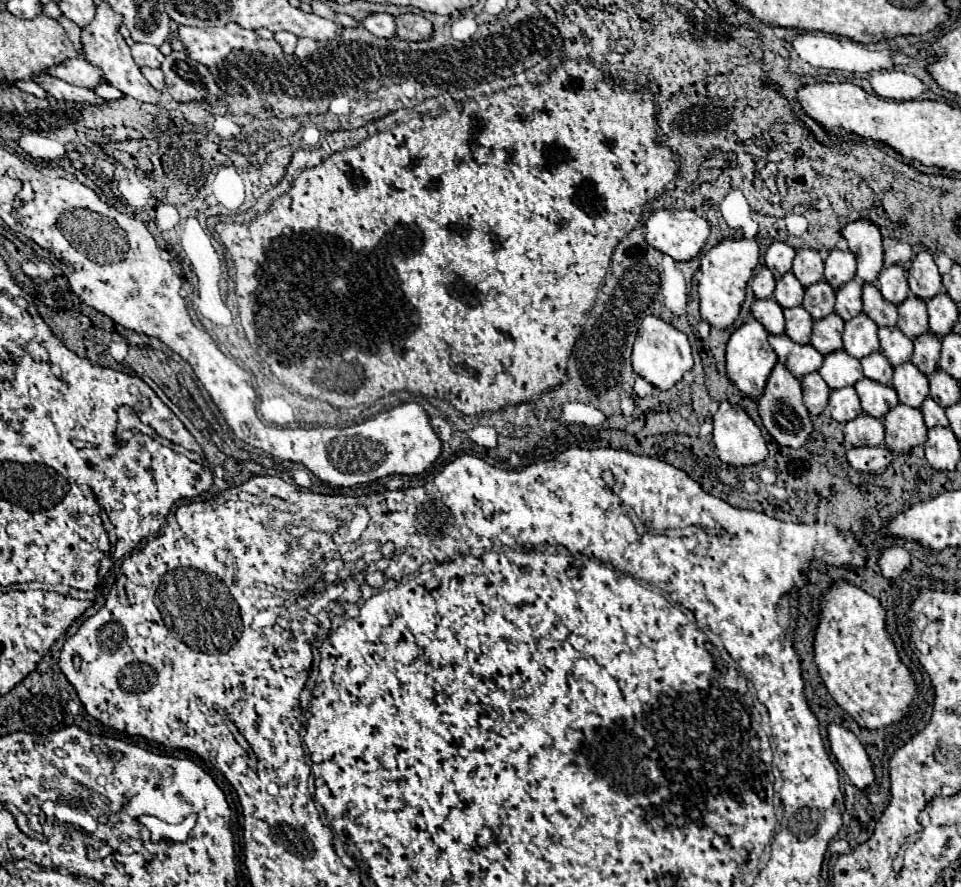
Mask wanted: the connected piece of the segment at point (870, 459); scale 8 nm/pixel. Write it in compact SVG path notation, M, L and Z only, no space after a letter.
M882 445L880 447L854 447L846 453L846 459L854 471L878 475L890 465L894 455Z

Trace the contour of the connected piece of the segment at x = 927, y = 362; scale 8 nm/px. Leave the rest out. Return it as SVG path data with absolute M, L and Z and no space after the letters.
M924 333L924 335L916 337L912 363L924 375L932 375L938 369L938 359L940 359L940 339L932 333Z

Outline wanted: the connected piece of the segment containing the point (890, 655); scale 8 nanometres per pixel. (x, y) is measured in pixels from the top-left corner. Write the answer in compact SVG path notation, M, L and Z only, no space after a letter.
M846 581L834 583L832 591L826 591L822 597L822 619L814 637L814 661L828 693L860 727L882 729L914 713L914 699L918 695L916 681L912 671L900 661L898 649L890 639L884 605L876 597Z

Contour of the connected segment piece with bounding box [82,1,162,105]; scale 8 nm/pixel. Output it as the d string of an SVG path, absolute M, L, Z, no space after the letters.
M104 1L98 11L96 11L96 17L94 21L82 29L82 45L86 49L86 59L100 67L104 71L104 77L110 85L114 85L116 89L120 89L124 95L130 95L142 103L152 103L152 105L158 105L162 101L162 95L160 91L156 91L148 81L146 77L140 73L140 69L136 67L136 63L132 61L132 55L130 55L130 47L126 45L124 37L118 33L118 27L122 25L122 17L112 11L112 7L108 5L108 1Z

